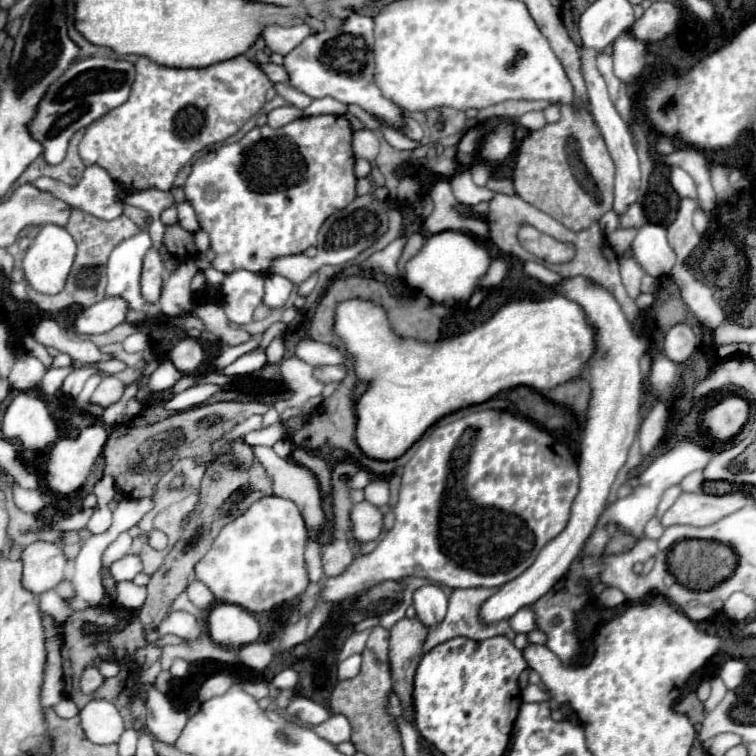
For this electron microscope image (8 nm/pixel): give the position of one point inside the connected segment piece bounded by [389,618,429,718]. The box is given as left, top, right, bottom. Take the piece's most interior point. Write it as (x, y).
(407, 636)

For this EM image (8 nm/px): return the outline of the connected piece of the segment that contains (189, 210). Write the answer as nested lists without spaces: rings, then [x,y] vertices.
[[[179,202],[175,204],[177,208],[177,218],[179,218],[179,226],[187,232],[197,232],[199,230],[199,224],[197,224],[197,218],[195,218],[195,210],[189,202]]]

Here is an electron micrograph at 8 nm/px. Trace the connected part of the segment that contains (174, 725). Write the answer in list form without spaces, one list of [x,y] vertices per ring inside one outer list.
[[[157,688],[149,690],[147,730],[153,734],[155,740],[173,746],[185,722],[187,722],[187,714],[177,710],[165,694],[161,694]]]

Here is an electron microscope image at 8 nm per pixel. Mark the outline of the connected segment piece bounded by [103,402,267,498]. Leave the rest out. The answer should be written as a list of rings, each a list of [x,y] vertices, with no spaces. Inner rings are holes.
[[[217,402],[199,408],[191,408],[185,412],[177,412],[157,424],[151,426],[115,426],[105,448],[105,472],[115,476],[117,488],[127,498],[147,498],[155,494],[155,486],[159,478],[181,458],[193,458],[197,464],[211,464],[213,454],[209,446],[213,440],[225,436],[235,424],[247,420],[253,414],[265,414],[267,404],[261,402]]]

